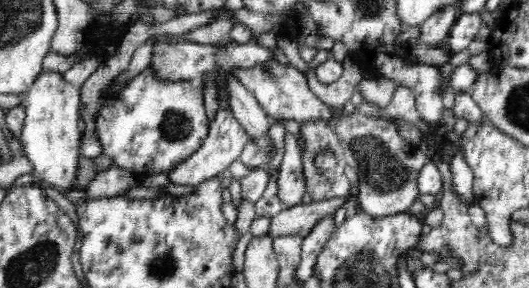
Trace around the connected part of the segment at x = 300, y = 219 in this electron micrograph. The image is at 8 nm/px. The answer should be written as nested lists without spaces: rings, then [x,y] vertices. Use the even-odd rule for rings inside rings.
[[[332,198],[283,208],[272,216],[268,235],[274,239],[280,235],[300,235],[304,239],[318,221],[325,219],[326,215],[335,214],[345,202],[346,198]]]

